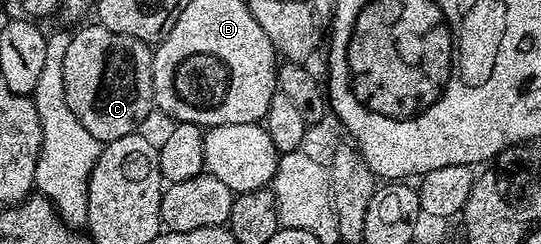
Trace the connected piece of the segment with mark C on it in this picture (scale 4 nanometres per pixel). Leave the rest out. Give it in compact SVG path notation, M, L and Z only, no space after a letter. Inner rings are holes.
M92 24L80 25L69 40L69 52L65 52L65 100L73 108L73 116L85 124L85 132L104 144L117 140L121 136L136 133L145 116L153 113L155 97L153 96L153 72L151 60L153 50L148 43L133 36L121 36L109 32L109 28Z

